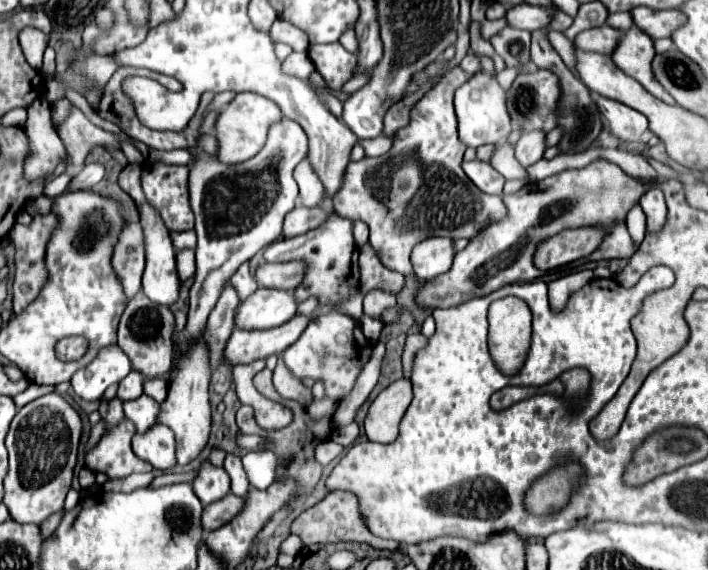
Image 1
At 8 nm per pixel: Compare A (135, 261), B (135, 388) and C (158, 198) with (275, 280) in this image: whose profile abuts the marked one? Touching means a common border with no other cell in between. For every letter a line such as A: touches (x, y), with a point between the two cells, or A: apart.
A: apart
B: apart
C: apart

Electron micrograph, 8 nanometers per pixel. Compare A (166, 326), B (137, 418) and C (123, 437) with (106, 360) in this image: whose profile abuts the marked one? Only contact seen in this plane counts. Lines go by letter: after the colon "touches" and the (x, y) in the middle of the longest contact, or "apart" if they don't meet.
A: touches (126, 355)
B: apart
C: apart

